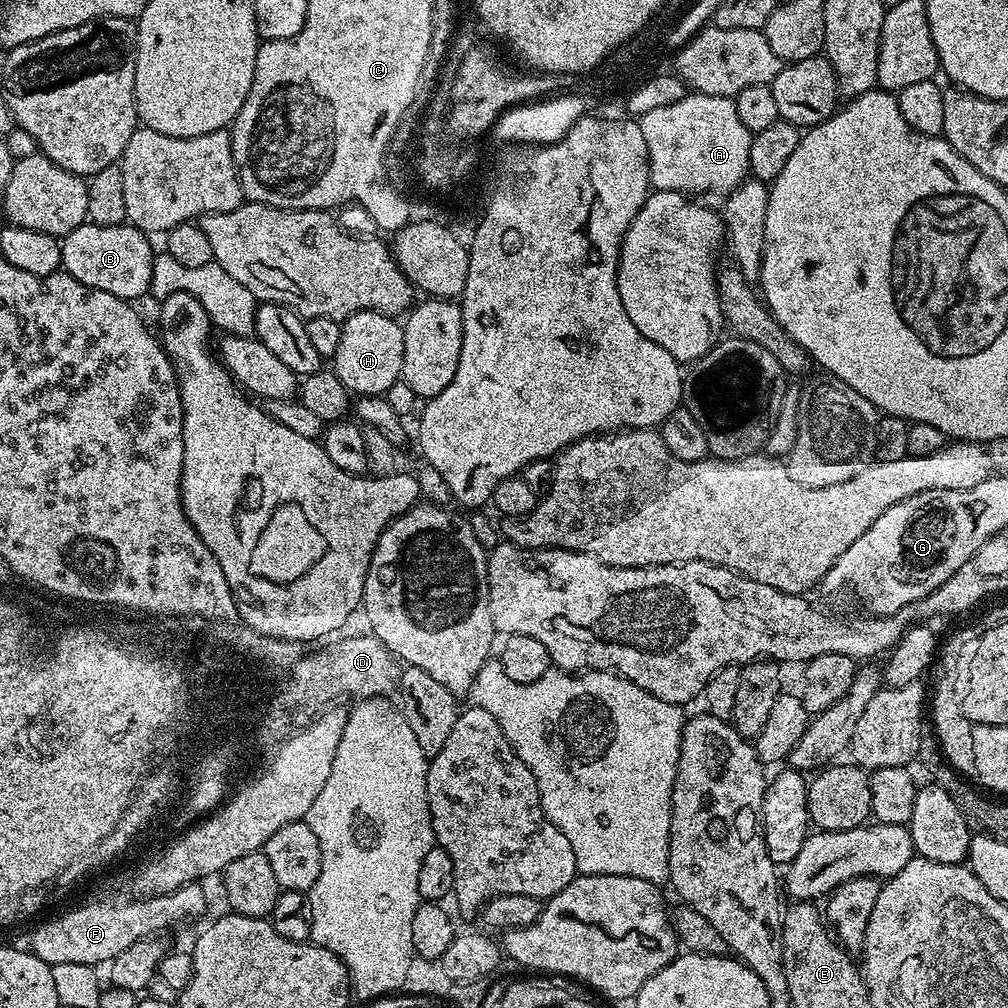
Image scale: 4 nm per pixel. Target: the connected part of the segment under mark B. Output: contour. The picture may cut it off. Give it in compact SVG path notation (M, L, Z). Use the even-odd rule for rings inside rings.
M91 222L79 224L71 234L63 237L60 245L60 262L63 271L91 288L106 290L114 298L136 302L139 296L148 296L152 286L152 261L154 251L147 235L127 222L118 225L98 225Z

